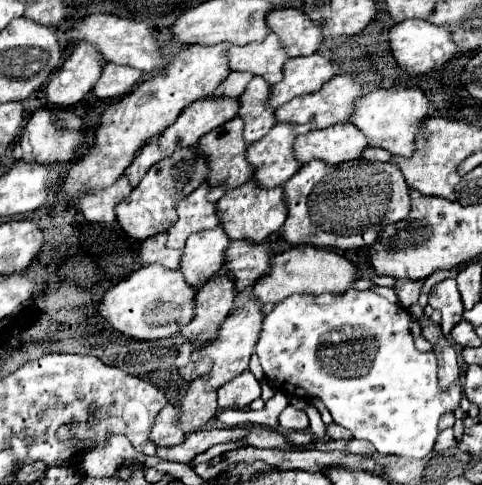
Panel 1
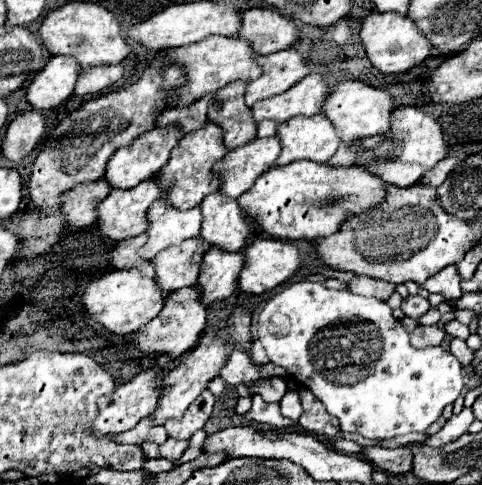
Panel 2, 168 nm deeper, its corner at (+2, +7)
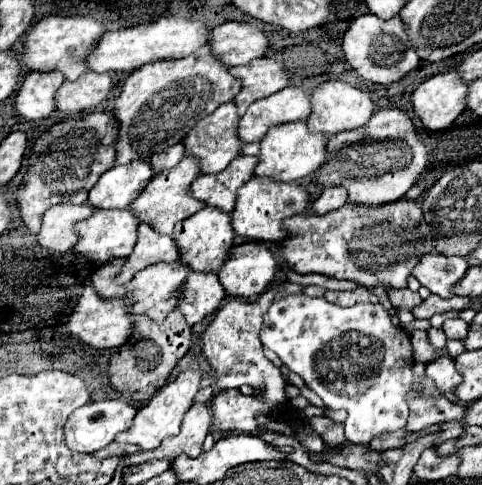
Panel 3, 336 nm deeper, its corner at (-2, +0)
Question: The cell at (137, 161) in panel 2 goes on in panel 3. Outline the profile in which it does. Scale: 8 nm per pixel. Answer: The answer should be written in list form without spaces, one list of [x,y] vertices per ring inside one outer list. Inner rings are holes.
[[[148,161],[116,165],[108,169],[90,189],[86,203],[94,209],[124,209],[138,197],[140,189],[148,185],[150,177],[152,167]]]

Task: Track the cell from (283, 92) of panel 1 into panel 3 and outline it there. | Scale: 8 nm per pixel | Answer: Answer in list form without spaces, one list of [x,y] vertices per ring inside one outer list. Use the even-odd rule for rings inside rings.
[[[268,57],[256,59],[250,65],[230,67],[230,73],[242,81],[242,89],[234,99],[240,117],[246,113],[250,103],[262,97],[268,97],[290,85],[288,73],[284,71],[284,67],[278,61]]]

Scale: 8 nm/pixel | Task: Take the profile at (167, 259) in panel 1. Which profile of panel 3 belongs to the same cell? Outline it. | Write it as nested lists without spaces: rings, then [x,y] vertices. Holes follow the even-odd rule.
[[[114,259],[114,261],[98,267],[90,275],[90,283],[92,283],[96,295],[100,295],[102,299],[104,297],[106,299],[116,299],[116,297],[122,297],[124,295],[124,287],[114,281],[114,277],[122,269],[122,265],[124,265],[124,259]]]

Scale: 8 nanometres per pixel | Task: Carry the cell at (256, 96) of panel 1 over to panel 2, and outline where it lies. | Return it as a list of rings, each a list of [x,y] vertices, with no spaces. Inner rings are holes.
[[[236,80],[220,92],[216,92],[210,108],[208,108],[208,120],[220,124],[224,132],[224,142],[228,148],[238,148],[248,144],[256,138],[258,124],[250,112],[250,108],[244,104],[244,92],[246,82]]]

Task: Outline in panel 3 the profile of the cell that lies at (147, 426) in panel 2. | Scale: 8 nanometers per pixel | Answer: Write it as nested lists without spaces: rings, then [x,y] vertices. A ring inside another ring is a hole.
[[[113,441],[110,444],[108,444],[104,449],[96,451],[91,455],[97,459],[102,460],[113,456],[123,456],[125,454],[132,454],[135,451],[138,452],[140,450],[141,449],[138,446]]]

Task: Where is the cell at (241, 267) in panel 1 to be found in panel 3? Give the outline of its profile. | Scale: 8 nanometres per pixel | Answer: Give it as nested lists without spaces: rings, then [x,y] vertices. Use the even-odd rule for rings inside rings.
[[[190,273],[186,285],[180,289],[180,301],[176,303],[176,309],[180,309],[186,315],[184,319],[190,325],[194,325],[194,323],[210,317],[220,307],[224,297],[226,297],[226,293],[224,293],[224,287],[220,285],[216,273]]]

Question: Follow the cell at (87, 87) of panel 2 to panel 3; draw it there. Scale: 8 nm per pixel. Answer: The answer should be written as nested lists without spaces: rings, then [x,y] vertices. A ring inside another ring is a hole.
[[[92,71],[80,75],[76,81],[64,81],[56,93],[56,111],[64,115],[90,111],[108,97],[112,83],[112,75]]]

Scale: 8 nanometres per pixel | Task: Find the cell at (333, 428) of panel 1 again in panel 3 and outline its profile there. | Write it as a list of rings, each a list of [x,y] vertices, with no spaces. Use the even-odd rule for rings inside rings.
[[[312,417],[310,427],[324,439],[328,447],[340,447],[346,443],[344,439],[344,425],[332,421],[330,417]]]

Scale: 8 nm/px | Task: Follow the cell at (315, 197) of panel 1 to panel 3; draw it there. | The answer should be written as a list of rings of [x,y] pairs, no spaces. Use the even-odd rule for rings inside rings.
[[[252,177],[244,187],[240,187],[236,197],[236,207],[232,211],[232,227],[238,237],[250,241],[284,241],[286,231],[282,229],[282,219],[296,213],[304,213],[308,205],[308,193],[296,183],[278,183],[266,177]]]

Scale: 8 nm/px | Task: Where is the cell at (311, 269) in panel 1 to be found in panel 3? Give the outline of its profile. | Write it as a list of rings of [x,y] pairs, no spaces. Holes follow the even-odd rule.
[[[240,243],[232,247],[232,259],[218,271],[224,291],[232,297],[256,299],[278,273],[274,255],[262,243]]]

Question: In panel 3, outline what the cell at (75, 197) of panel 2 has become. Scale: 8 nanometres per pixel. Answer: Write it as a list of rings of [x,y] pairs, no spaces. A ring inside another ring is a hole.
[[[62,203],[52,209],[48,209],[42,217],[42,227],[38,231],[38,243],[44,249],[64,253],[72,249],[78,241],[78,235],[74,231],[74,225],[78,221],[84,221],[92,215],[90,205],[70,205]]]

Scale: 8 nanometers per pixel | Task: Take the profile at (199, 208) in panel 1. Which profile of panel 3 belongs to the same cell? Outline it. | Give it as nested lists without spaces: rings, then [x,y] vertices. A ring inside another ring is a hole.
[[[140,223],[138,225],[138,241],[136,241],[136,247],[126,257],[126,263],[124,263],[122,271],[120,271],[120,275],[116,275],[116,281],[118,283],[128,283],[144,267],[156,265],[160,261],[172,263],[176,259],[180,259],[176,241],[170,235],[160,235],[160,233],[152,231],[150,225]]]

